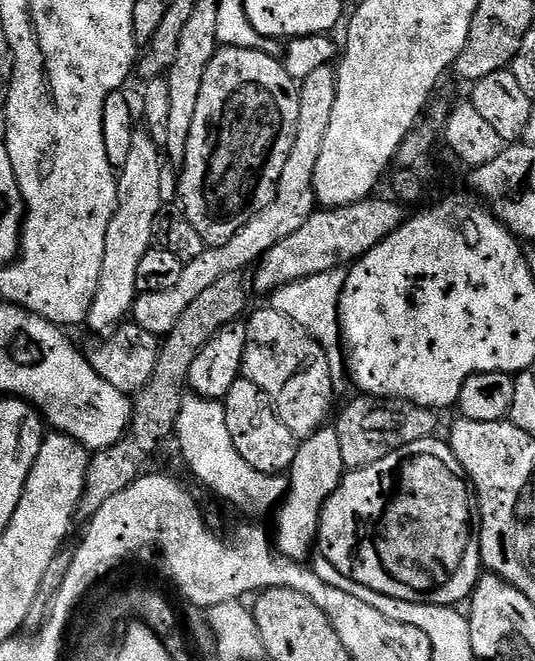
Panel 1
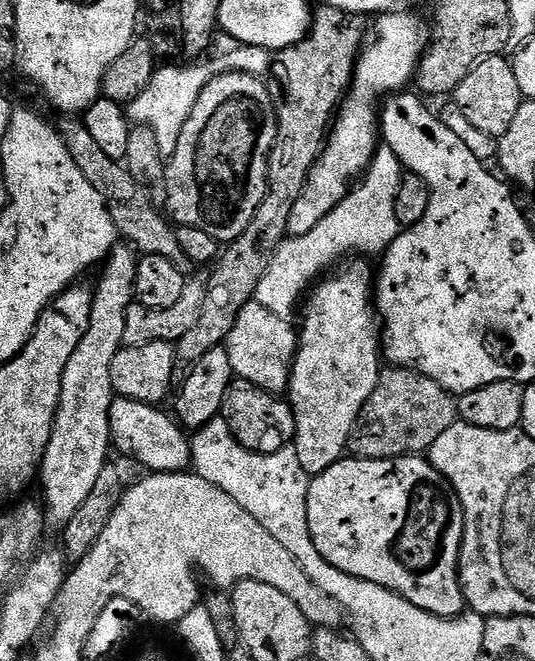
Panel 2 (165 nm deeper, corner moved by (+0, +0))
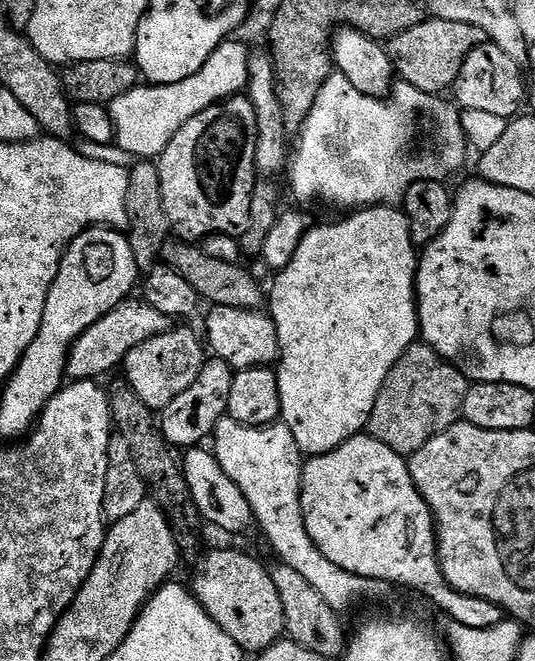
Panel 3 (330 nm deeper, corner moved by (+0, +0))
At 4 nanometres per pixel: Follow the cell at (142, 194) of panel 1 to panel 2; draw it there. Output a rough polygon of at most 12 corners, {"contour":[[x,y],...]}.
{"contour":[[137,249],[102,264],[38,469],[57,526],[110,460],[110,366],[125,347]]}

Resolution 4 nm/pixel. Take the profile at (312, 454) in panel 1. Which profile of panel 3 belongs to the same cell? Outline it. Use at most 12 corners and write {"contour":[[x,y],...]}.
{"contour":[[399,207],[309,227],[270,288],[282,422],[324,456],[417,343]]}

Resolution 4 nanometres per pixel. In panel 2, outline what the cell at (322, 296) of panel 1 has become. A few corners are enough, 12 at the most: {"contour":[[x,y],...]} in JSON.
{"contour":[[379,147],[359,183],[309,233],[285,237],[255,303],[293,319],[349,256],[402,231],[403,163]]}

